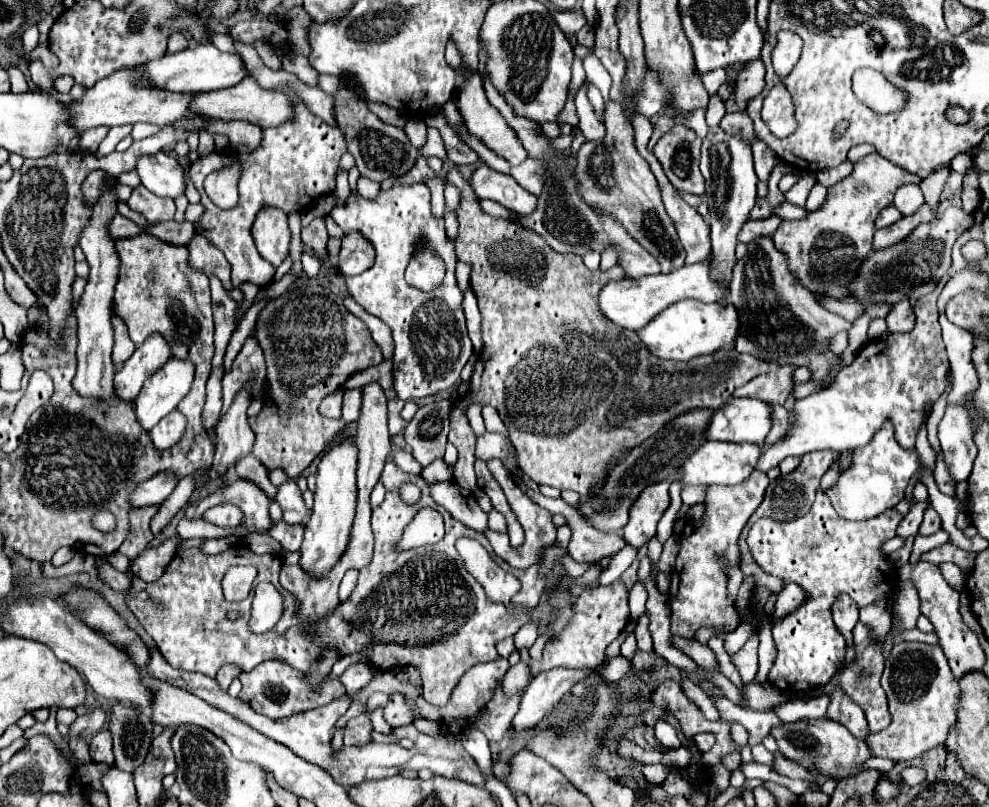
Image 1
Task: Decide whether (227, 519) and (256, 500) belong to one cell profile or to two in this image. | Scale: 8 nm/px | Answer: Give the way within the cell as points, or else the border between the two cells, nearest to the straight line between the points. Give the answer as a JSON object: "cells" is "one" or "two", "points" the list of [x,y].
{"cells":"two","points":[[202,518],[209,508],[222,503],[231,503],[237,506],[240,513],[242,513],[241,523],[239,524]]}

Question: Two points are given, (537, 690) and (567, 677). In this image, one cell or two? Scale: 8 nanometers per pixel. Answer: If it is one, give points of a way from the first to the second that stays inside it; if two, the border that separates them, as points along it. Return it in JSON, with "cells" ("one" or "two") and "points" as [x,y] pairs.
{"cells":"one","points":[[553,681]]}

